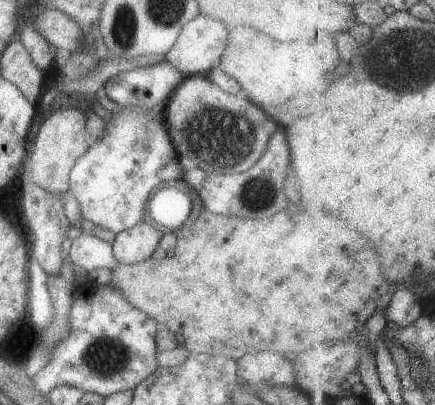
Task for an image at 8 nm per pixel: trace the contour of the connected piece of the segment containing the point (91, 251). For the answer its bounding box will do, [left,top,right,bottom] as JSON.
[67,233,116,272]

